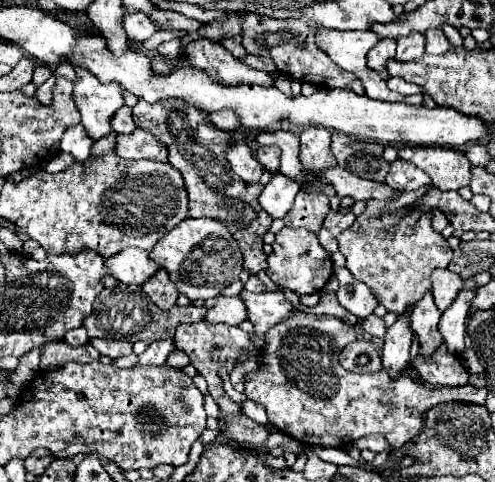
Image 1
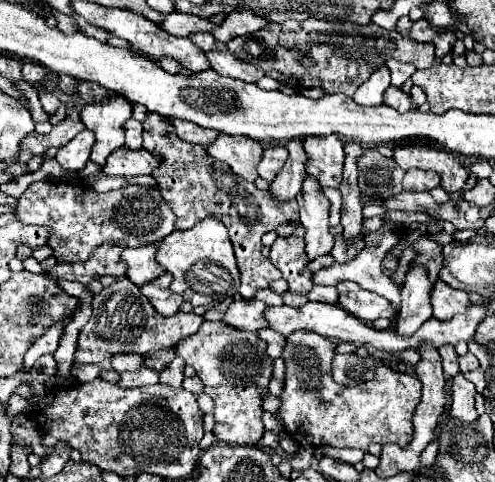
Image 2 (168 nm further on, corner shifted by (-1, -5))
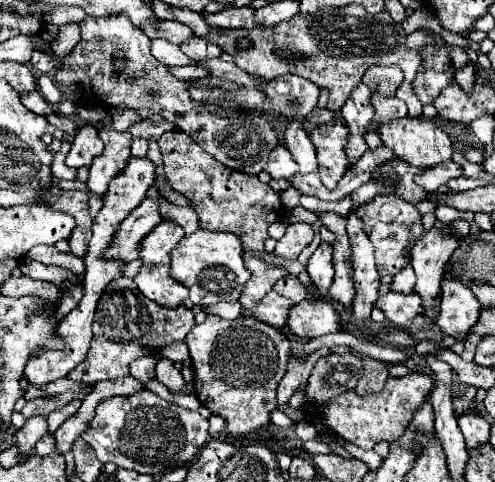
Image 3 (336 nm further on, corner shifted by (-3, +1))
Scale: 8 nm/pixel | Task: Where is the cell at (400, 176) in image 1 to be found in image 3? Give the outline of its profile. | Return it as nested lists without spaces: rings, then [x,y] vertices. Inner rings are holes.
[[[446,161],[436,167],[428,167],[422,173],[414,177],[416,185],[420,185],[426,191],[436,191],[440,185],[446,185],[450,179],[456,179],[462,175],[462,167],[454,161]]]

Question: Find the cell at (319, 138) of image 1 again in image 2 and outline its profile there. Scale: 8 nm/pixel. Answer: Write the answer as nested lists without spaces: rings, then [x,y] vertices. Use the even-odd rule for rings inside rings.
[[[338,135],[304,139],[308,153],[306,171],[323,187],[338,188],[342,180],[342,139]]]

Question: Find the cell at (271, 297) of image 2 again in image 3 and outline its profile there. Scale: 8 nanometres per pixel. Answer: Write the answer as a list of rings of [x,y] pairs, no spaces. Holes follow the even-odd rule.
[[[288,275],[286,279],[280,279],[272,289],[274,289],[276,293],[288,297],[288,299],[294,301],[294,303],[300,303],[302,299],[308,297],[308,289],[306,289],[306,287],[298,281],[298,277],[294,277],[294,275]]]

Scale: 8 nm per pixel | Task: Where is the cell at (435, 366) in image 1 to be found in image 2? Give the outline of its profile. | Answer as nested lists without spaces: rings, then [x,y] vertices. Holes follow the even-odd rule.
[[[456,375],[456,379],[452,379],[452,407],[450,407],[450,415],[454,419],[464,421],[464,423],[476,421],[478,413],[474,409],[474,395],[476,395],[474,385],[468,379],[464,379],[462,375]]]

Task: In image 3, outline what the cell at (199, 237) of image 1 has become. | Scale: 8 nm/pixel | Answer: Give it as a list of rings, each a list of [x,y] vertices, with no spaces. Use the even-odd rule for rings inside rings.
[[[196,229],[186,235],[176,249],[170,253],[172,257],[172,277],[190,289],[190,299],[194,305],[206,307],[220,301],[240,299],[244,283],[250,279],[250,271],[242,259],[242,245],[234,233],[228,231],[206,231]]]

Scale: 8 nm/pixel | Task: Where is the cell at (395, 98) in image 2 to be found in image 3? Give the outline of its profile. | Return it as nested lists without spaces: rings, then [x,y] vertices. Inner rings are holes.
[[[374,93],[372,105],[376,109],[376,121],[380,121],[380,123],[398,121],[408,115],[406,103],[400,101],[398,97],[380,97],[380,93]]]

